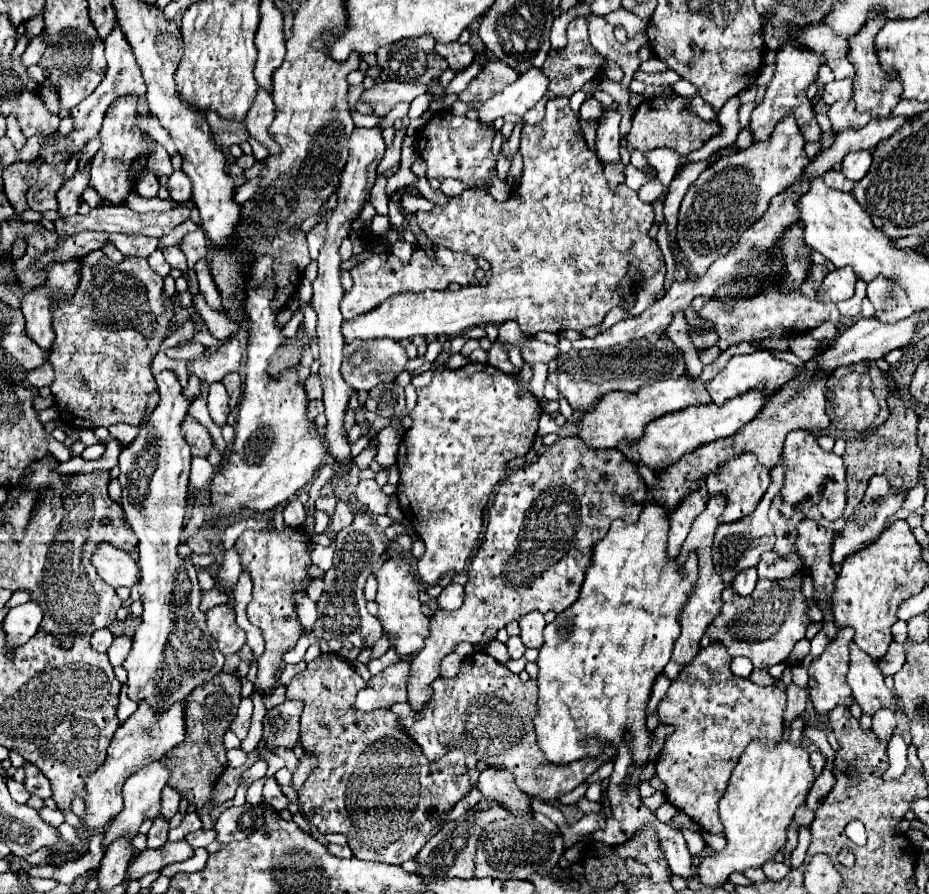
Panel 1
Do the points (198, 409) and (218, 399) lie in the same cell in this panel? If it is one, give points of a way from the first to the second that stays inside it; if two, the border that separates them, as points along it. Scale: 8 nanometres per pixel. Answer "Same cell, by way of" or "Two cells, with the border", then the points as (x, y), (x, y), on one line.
Two cells, with the border (210, 384), (208, 411), (210, 411), (212, 421), (221, 428)

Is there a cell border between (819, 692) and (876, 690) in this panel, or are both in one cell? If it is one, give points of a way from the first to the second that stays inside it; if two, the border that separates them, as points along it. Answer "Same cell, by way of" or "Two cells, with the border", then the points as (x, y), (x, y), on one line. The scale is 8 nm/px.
Two cells, with the border (854, 640), (850, 643), (849, 646), (850, 664), (849, 671), (847, 674), (847, 682), (848, 685), (852, 688), (854, 701)

